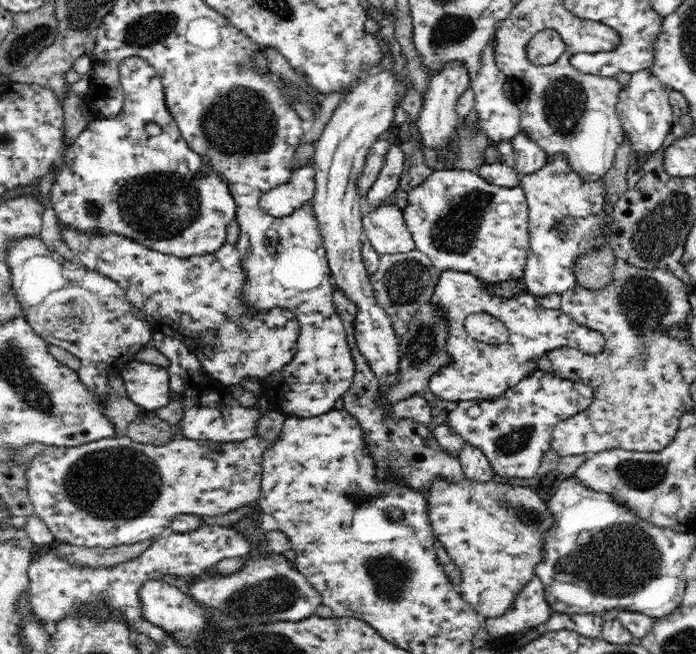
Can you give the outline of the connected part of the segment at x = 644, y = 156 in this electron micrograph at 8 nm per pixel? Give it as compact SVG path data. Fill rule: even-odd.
M642 68L638 72L631 73L631 78L626 82L626 86L620 88L618 102L616 102L616 112L622 125L622 134L626 134L628 142L630 142L630 162L632 166L648 162L663 148L665 138L677 118L670 104L669 89L665 82L654 76L650 68Z

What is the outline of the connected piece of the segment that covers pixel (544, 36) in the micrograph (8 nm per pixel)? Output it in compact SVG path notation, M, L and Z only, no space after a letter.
M546 29L536 33L529 42L529 59L538 64L556 62L565 51L565 42L554 29Z

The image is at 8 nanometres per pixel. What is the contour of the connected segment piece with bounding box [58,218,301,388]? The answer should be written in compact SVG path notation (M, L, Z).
M58 218L58 233L78 264L113 278L124 289L131 304L139 308L154 332L161 331L186 342L189 349L197 354L201 366L228 388L239 384L243 379L260 380L272 372L281 370L287 363L292 362L294 354L298 351L297 340L301 326L294 313L278 308L273 308L269 313L249 317L242 313L240 288L244 273L240 267L240 253L233 244L226 243L214 254L180 259L152 250L129 236L117 232L103 232L99 228L82 230L63 222L61 218Z

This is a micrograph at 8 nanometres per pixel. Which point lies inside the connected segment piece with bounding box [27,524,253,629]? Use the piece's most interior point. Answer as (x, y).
(56, 588)

